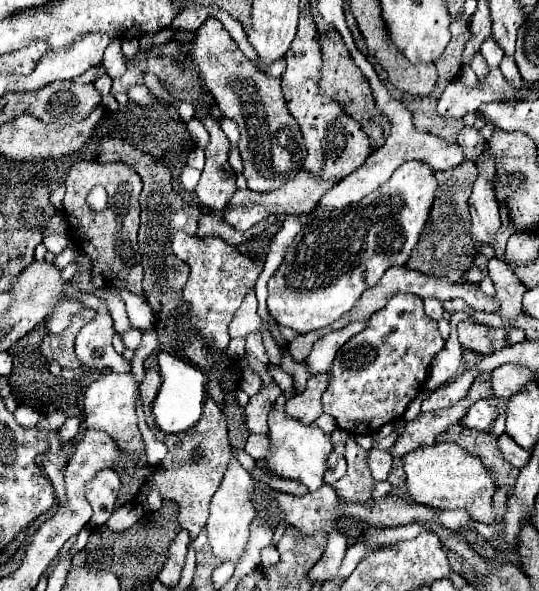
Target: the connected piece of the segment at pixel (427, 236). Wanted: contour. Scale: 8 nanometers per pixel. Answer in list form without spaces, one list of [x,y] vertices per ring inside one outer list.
[[[461,162],[457,168],[449,168],[445,172],[435,172],[435,178],[439,182],[433,208],[429,212],[427,228],[421,232],[421,240],[411,252],[407,268],[413,268],[417,272],[423,272],[427,276],[447,278],[449,282],[457,282],[463,272],[471,268],[473,256],[477,254],[477,242],[473,240],[469,232],[469,206],[467,198],[473,188],[473,182],[477,180],[477,166],[475,162]]]

